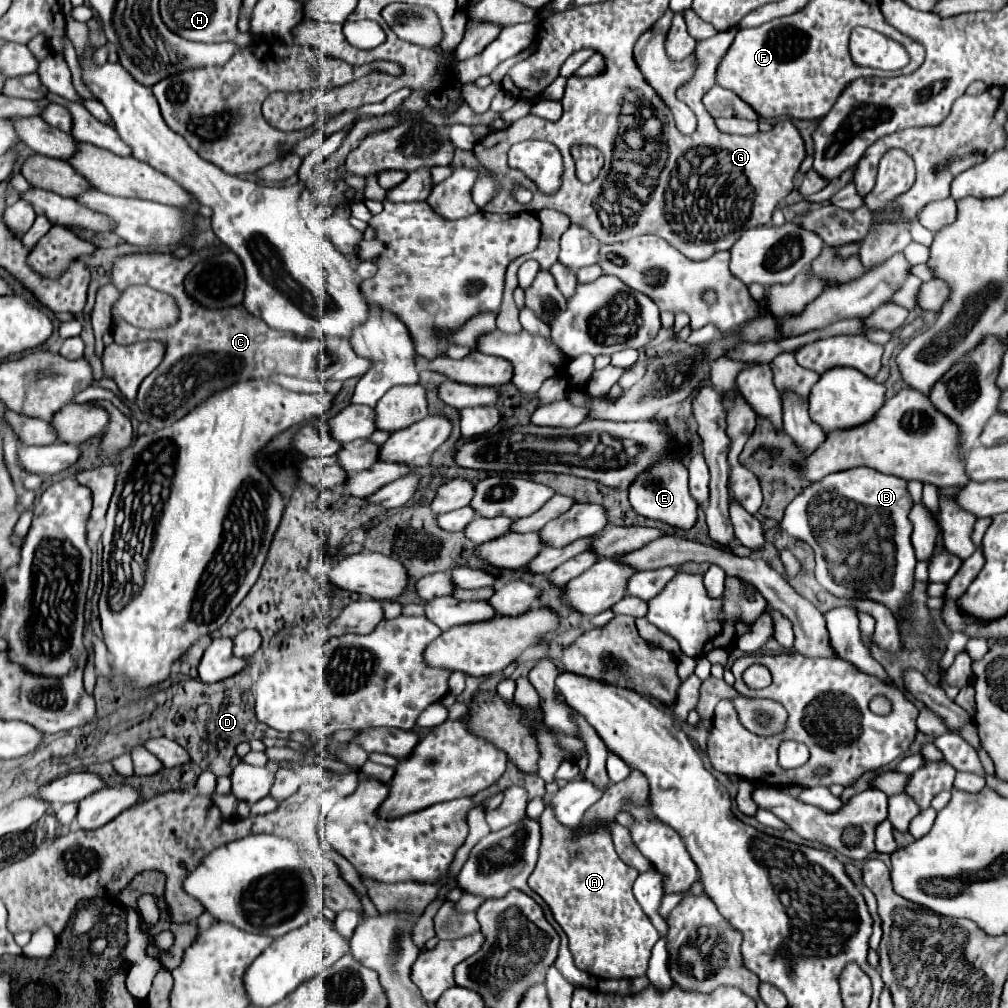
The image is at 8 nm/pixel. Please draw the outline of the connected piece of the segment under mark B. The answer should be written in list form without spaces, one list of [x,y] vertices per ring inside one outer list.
[[[854,467],[826,475],[808,485],[786,509],[778,529],[790,537],[808,543],[816,553],[816,581],[838,599],[872,599],[886,605],[894,615],[910,607],[914,591],[916,557],[910,541],[912,523],[908,513],[914,501],[908,493],[908,481],[896,475],[886,475],[870,467]]]

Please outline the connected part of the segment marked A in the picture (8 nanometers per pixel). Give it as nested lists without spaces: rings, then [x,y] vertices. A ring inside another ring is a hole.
[[[636,769],[630,771],[628,779],[610,785],[610,793],[606,793],[602,801],[596,801],[576,827],[564,827],[556,819],[554,809],[546,805],[540,817],[540,859],[528,879],[528,885],[550,905],[554,919],[568,935],[570,953],[576,967],[598,979],[634,979],[646,975],[652,947],[660,939],[656,927],[654,933],[636,933],[636,909],[632,907],[636,907],[638,901],[632,897],[632,885],[638,877],[638,871],[618,859],[608,829],[616,821],[616,815],[622,811],[622,807],[628,803],[638,807],[650,805],[650,785],[646,783],[646,777]],[[582,829],[588,831],[582,833]],[[606,911],[632,911],[634,925],[622,925],[622,933],[612,935],[610,941],[610,931],[606,931],[606,923],[602,921]]]

